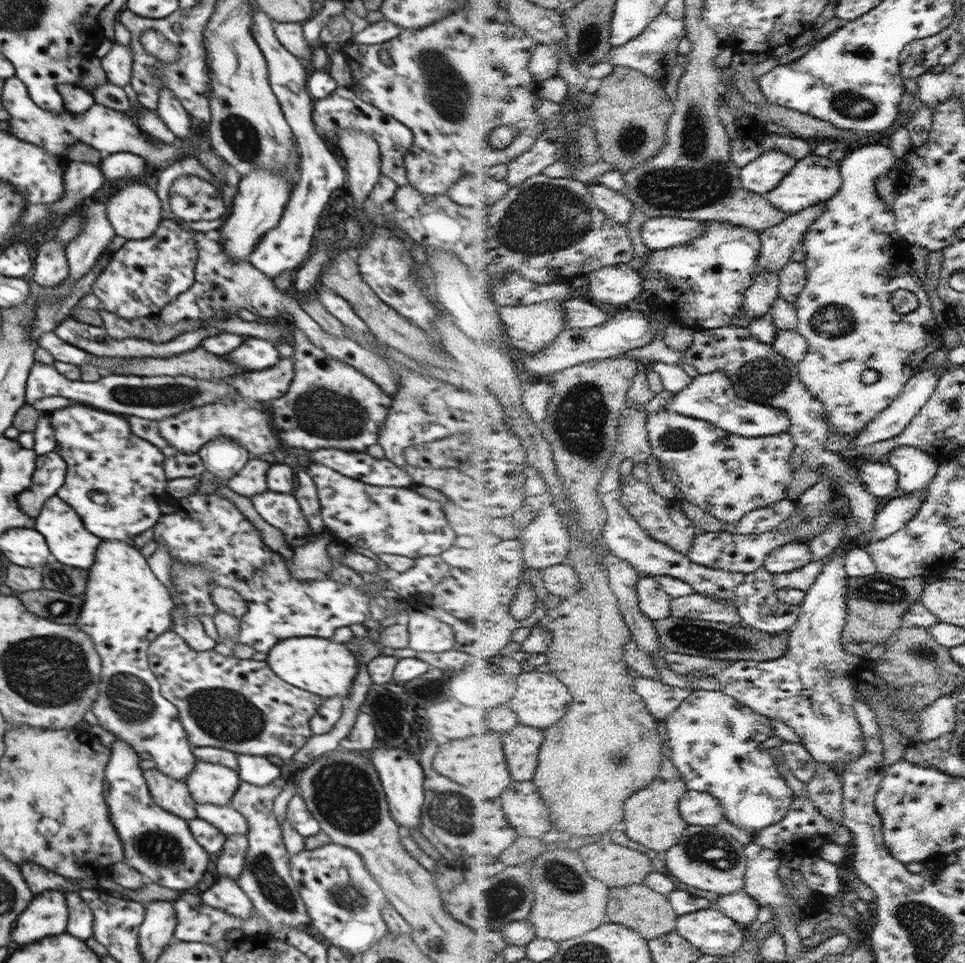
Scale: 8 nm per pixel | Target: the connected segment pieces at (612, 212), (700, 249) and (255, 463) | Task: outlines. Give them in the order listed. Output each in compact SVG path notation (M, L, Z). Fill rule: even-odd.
M597 181L590 182L589 186L589 197L596 201L602 210L608 213L608 216L614 217L614 220L626 226L628 220L632 218L633 211L637 208L628 198L628 194L608 188Z
M721 220L705 221L707 232L702 237L674 248L650 249L647 265L642 270L644 295L638 302L647 302L650 308L672 318L674 324L689 327L695 331L718 329L728 326L734 320L744 318L746 294L753 286L754 276L761 262L763 242L761 233L736 224L723 223Z
M250 459L248 464L228 480L226 487L236 494L251 499L256 494L261 494L268 490L266 473L268 473L269 463L259 459Z

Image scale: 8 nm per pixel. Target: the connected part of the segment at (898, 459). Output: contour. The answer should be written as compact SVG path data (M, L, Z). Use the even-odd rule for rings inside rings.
M900 446L889 455L889 464L893 465L901 477L902 494L923 492L937 476L940 464L925 450L914 446Z

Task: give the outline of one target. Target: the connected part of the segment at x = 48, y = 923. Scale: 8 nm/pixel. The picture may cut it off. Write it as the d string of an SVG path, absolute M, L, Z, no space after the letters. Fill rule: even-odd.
M46 890L38 893L30 905L16 920L16 928L10 938L18 944L32 944L46 936L56 936L66 932L68 908L64 894Z

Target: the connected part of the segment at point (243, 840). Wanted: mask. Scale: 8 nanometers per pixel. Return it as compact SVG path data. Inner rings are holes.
M230 835L226 837L216 862L219 876L237 879L244 869L244 857L248 848L247 835Z

